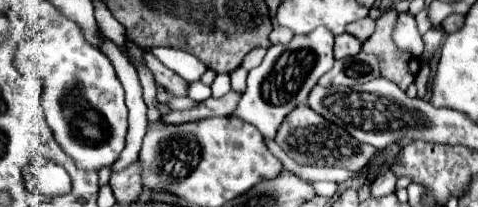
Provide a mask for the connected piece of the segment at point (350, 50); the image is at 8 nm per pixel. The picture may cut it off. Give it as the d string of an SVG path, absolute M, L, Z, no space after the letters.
M343 33L339 37L335 37L335 59L343 59L343 57L351 57L357 55L361 51L361 41L355 39L349 33Z

